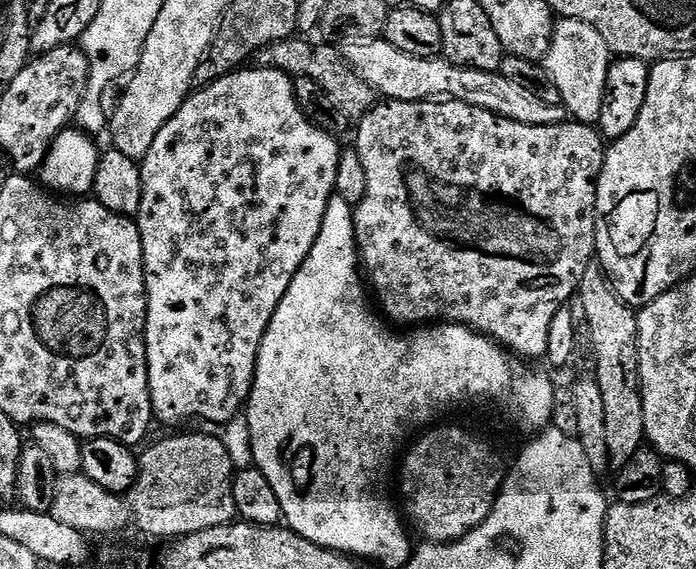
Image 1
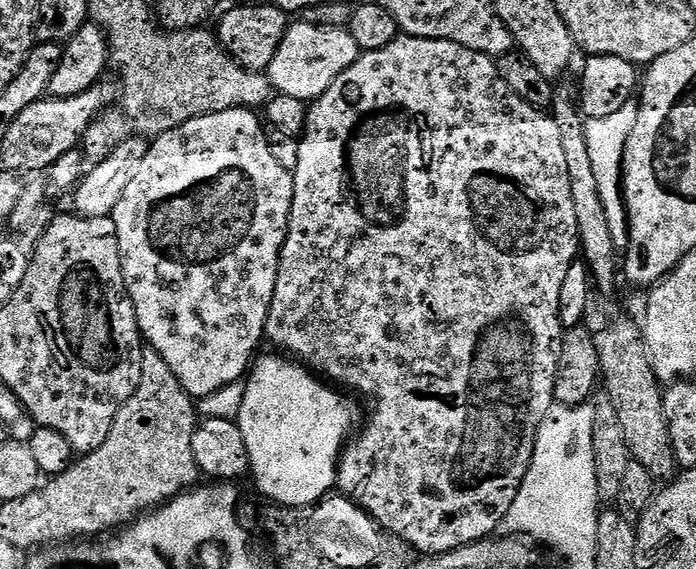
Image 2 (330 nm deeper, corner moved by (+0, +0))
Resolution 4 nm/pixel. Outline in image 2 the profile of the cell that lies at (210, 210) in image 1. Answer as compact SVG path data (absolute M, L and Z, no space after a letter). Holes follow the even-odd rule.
M246 108L222 110L194 118L174 130L155 137L149 143L148 153L142 158L138 172L126 186L117 208L111 214L120 247L124 281L134 302L140 335L147 347L162 354L162 358L166 358L166 366L174 370L174 378L182 382L182 386L193 398L213 394L214 391L222 390L224 386L239 381L249 371L257 355L256 347L259 346L260 340L262 344L265 339L264 327L274 298L274 286L278 282L278 262L288 233L290 206L294 202L294 178L289 165L284 165L272 153L272 148L268 145L268 136L264 133L265 125L262 120L260 125L259 119L261 120L261 117L255 111Z

